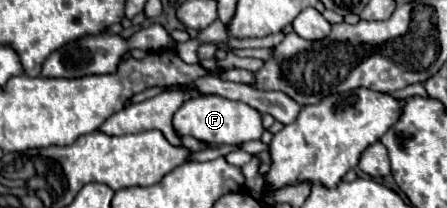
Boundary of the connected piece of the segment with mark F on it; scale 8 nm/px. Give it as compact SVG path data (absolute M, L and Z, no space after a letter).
M198 96L186 100L174 114L174 130L178 136L194 136L202 142L216 144L242 144L260 140L264 134L262 114L244 102L234 102L222 96Z

